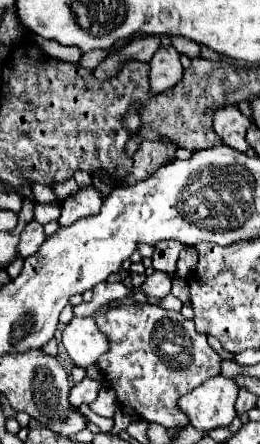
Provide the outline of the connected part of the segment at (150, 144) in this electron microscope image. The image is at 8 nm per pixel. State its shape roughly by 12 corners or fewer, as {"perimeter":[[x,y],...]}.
{"perimeter":[[142,141],[134,171],[122,185],[134,185],[172,161],[172,143]]}

